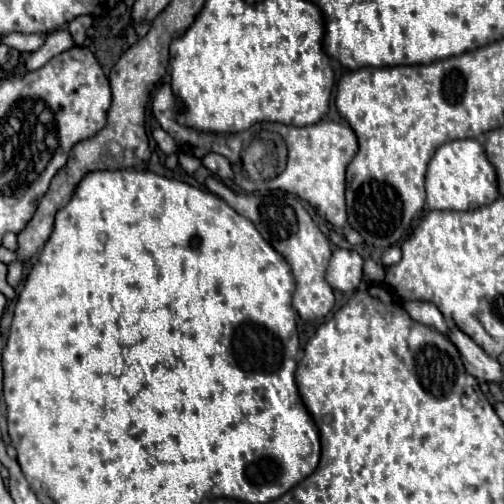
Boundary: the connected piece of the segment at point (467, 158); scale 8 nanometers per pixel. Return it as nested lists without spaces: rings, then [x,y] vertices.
[[[453,140],[443,144],[427,166],[427,208],[429,210],[473,210],[491,204],[497,192],[497,178],[493,166],[487,162],[485,150],[477,140]]]

